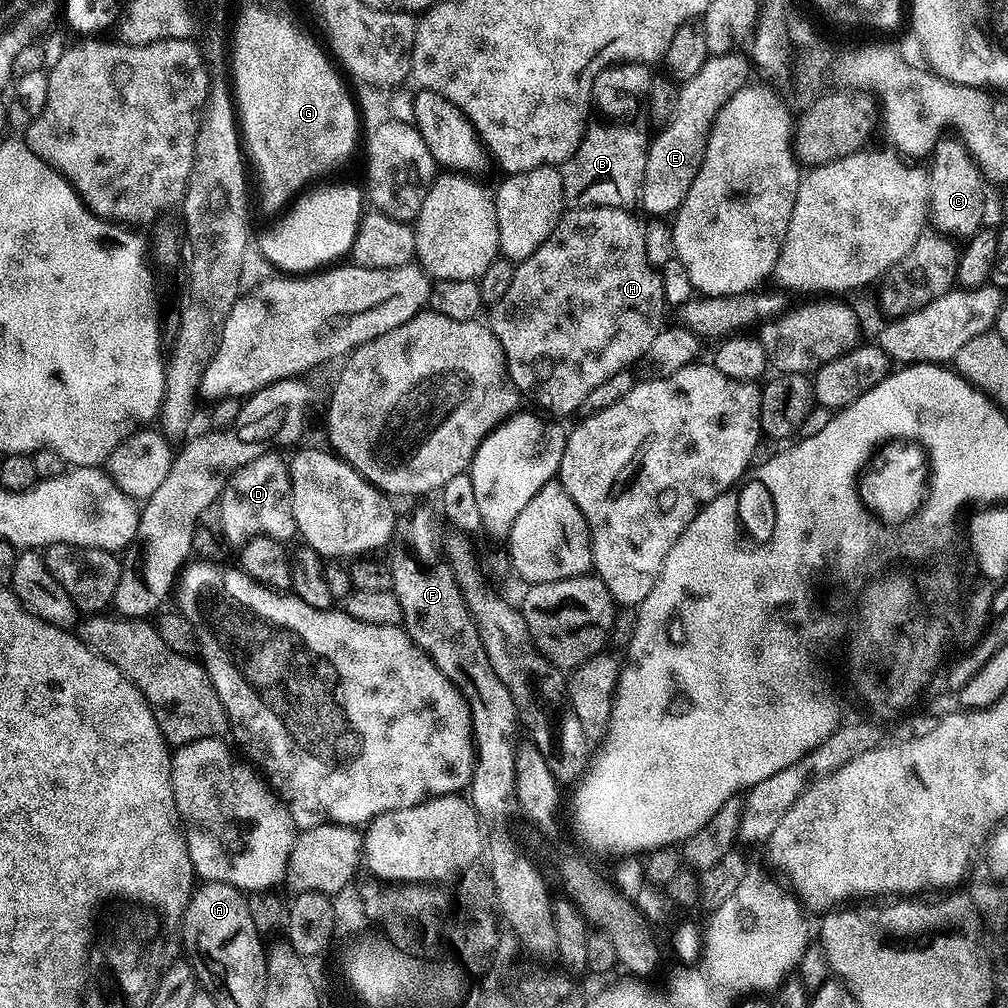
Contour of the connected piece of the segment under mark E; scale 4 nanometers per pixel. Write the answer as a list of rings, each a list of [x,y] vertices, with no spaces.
[[[739,51],[727,52],[725,56],[709,55],[708,60],[694,74],[694,78],[683,81],[676,93],[676,105],[668,120],[663,121],[661,130],[657,136],[651,137],[646,158],[646,170],[640,183],[638,197],[639,207],[644,207],[652,216],[671,217],[680,209],[680,204],[686,198],[690,186],[700,169],[700,162],[704,157],[704,141],[708,138],[708,131],[712,128],[712,119],[720,112],[722,106],[729,98],[745,87],[744,79],[750,74],[750,60],[747,55],[740,56]]]

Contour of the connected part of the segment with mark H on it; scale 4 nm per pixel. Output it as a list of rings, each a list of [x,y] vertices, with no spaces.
[[[573,208],[565,211],[558,226],[554,226],[554,234],[550,234],[550,238],[546,238],[546,242],[542,242],[542,246],[538,246],[538,250],[534,250],[530,258],[515,265],[514,279],[510,281],[506,294],[502,294],[502,298],[498,298],[498,302],[494,302],[487,309],[486,323],[504,351],[504,367],[508,369],[509,380],[521,397],[529,396],[538,407],[553,412],[553,417],[564,418],[562,416],[568,416],[571,412],[581,411],[590,390],[595,390],[602,382],[606,382],[610,374],[631,369],[647,354],[650,342],[653,342],[655,335],[665,327],[666,305],[662,294],[662,278],[655,267],[651,268],[648,265],[648,252],[644,249],[644,232],[630,213],[631,211],[622,208]]]

